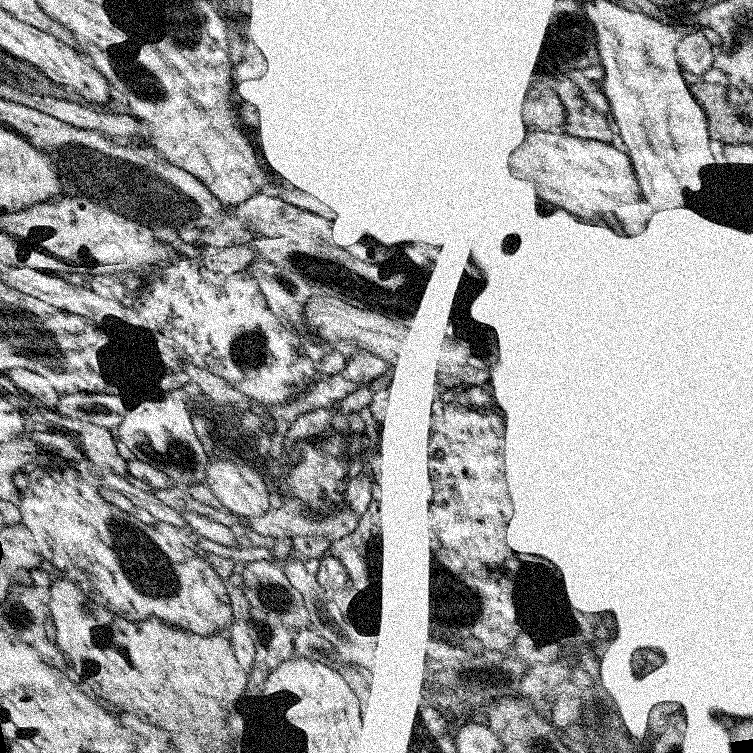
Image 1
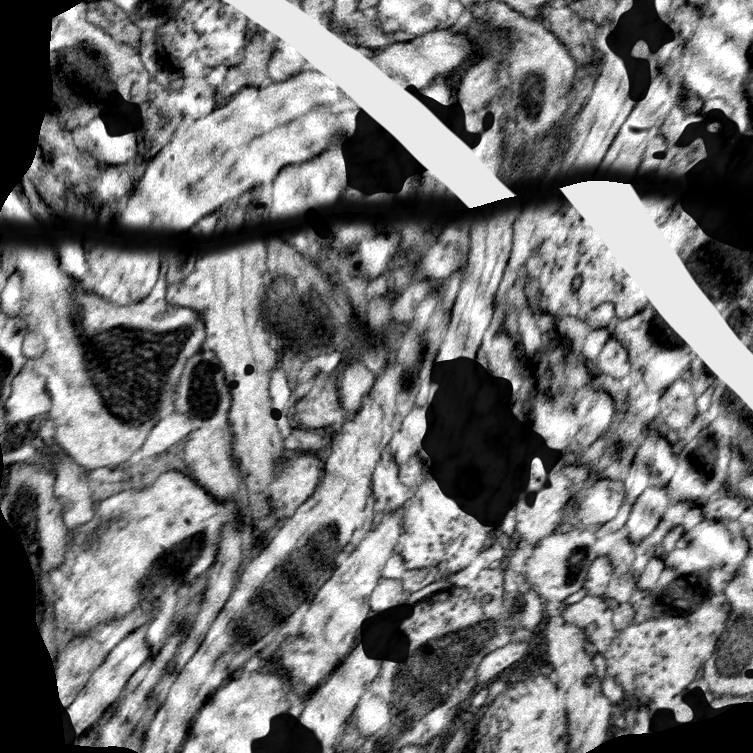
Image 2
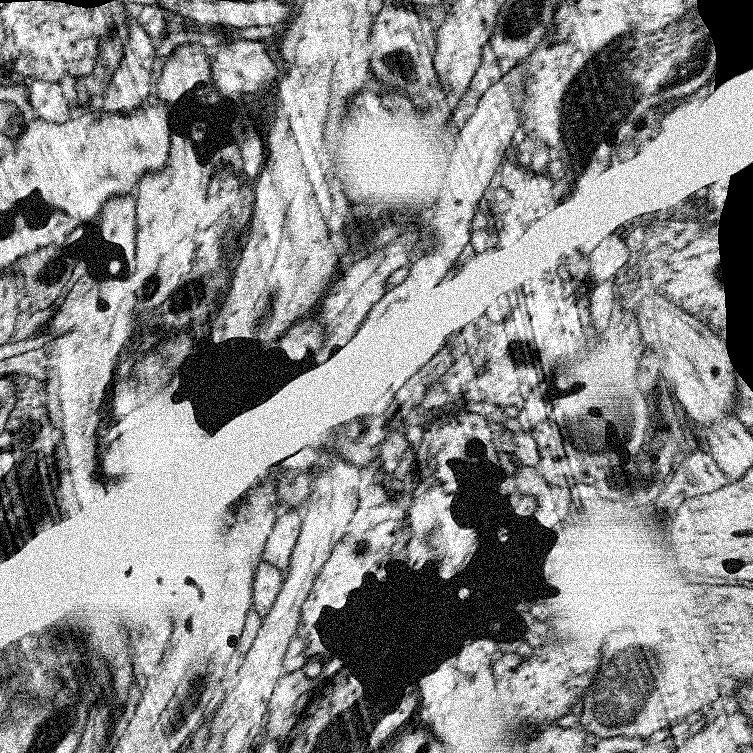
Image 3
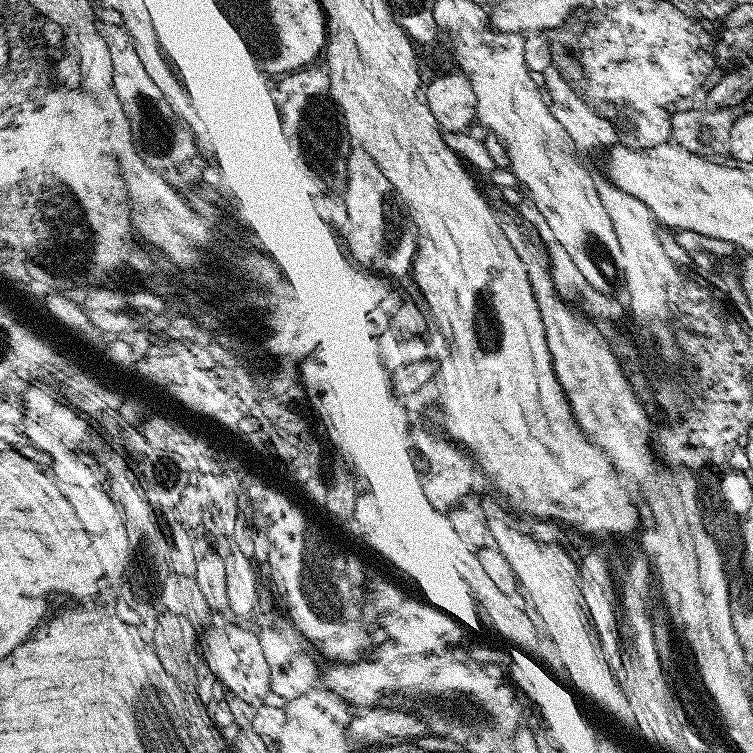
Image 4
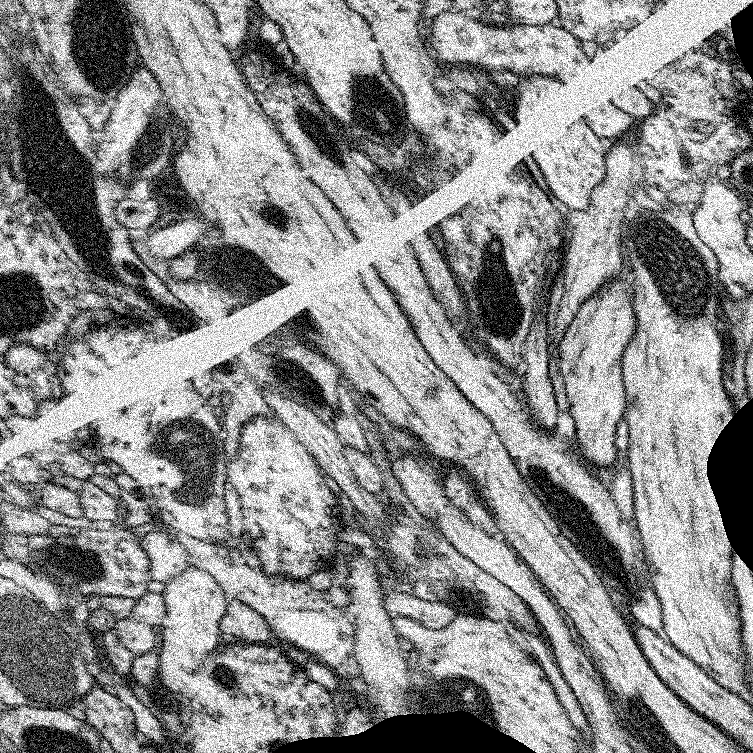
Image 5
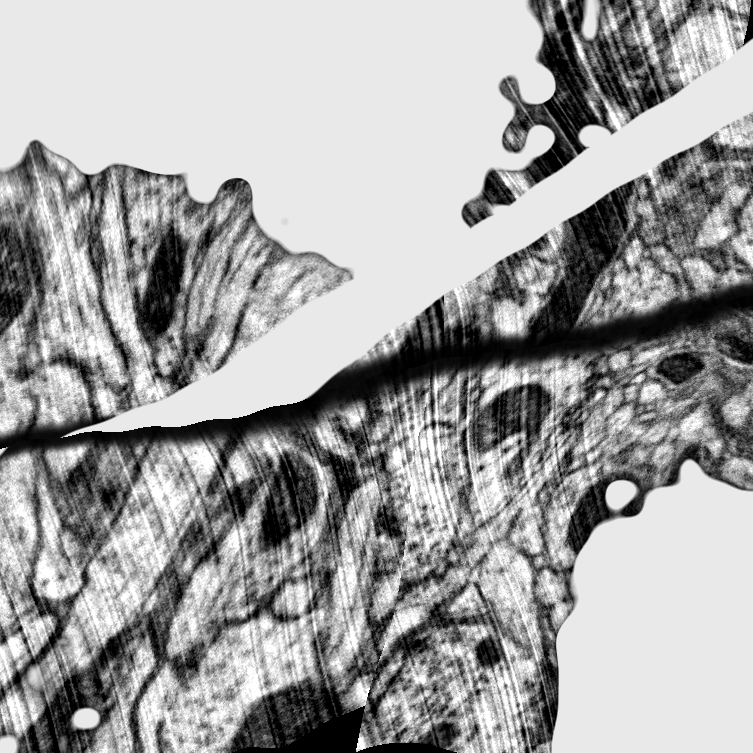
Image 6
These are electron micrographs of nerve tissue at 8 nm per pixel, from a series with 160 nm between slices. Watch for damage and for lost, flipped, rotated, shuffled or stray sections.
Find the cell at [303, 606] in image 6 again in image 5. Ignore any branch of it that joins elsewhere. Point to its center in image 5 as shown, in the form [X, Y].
[437, 616]

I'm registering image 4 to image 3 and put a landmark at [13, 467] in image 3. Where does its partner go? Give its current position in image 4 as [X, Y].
[729, 500]

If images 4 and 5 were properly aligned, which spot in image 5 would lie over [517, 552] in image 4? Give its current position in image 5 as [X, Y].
[402, 457]

